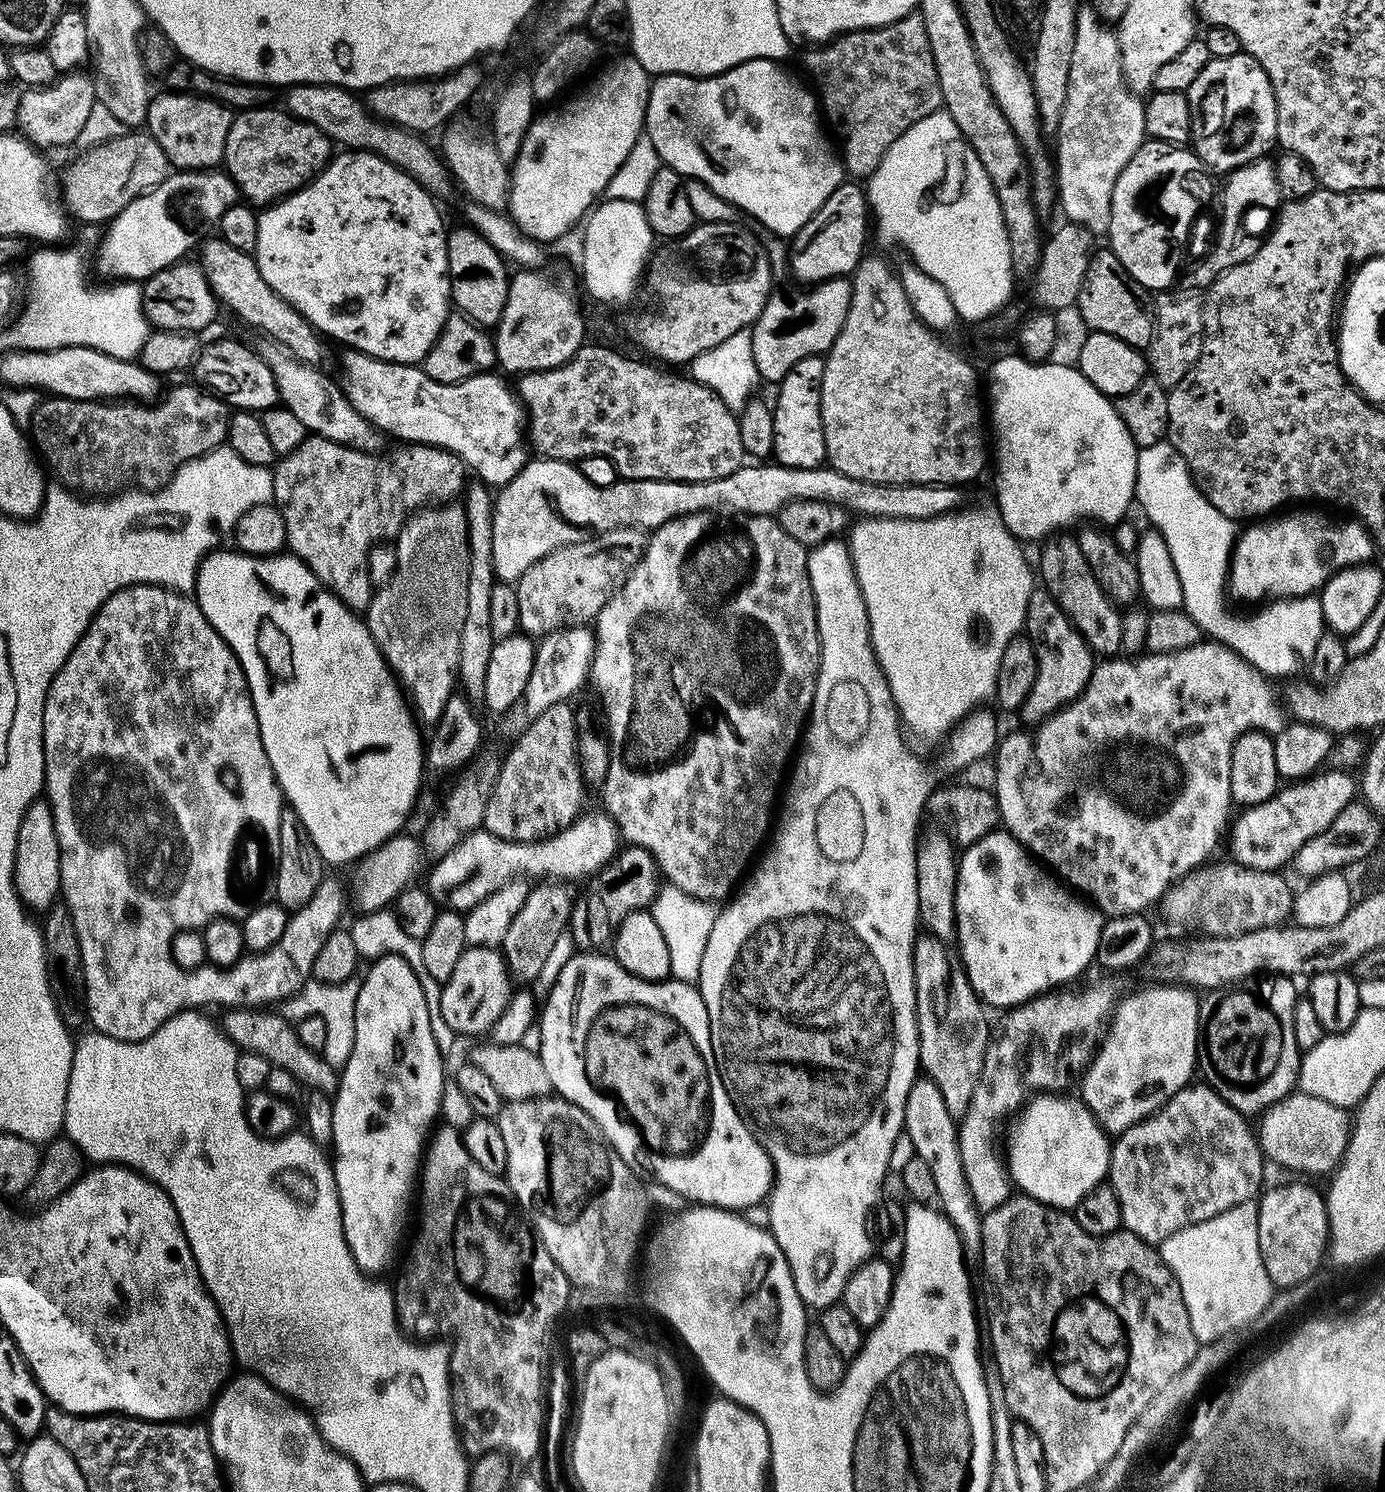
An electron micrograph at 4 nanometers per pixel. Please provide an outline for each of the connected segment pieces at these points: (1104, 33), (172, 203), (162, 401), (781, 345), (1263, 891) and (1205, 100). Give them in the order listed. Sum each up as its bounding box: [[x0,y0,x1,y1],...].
[[1054,6,1144,237],[96,170,237,282],[31,383,229,498],[751,279,852,382],[1159,862,1294,936],[1188,54,1276,174]]

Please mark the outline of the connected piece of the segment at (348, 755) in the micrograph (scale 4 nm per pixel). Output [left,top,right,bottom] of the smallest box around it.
[194,550,426,865]

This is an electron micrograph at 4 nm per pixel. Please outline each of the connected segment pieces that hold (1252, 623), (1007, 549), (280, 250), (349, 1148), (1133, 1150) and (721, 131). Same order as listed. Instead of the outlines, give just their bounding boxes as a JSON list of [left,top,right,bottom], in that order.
[[1136,442,1326,678],[852,507,1034,740],[255,150,453,365],[331,956,446,1274],[1107,1082,1266,1246],[644,60,846,238]]

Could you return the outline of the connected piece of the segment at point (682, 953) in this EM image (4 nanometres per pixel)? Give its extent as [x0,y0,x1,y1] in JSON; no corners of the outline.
[650,886,717,981]

